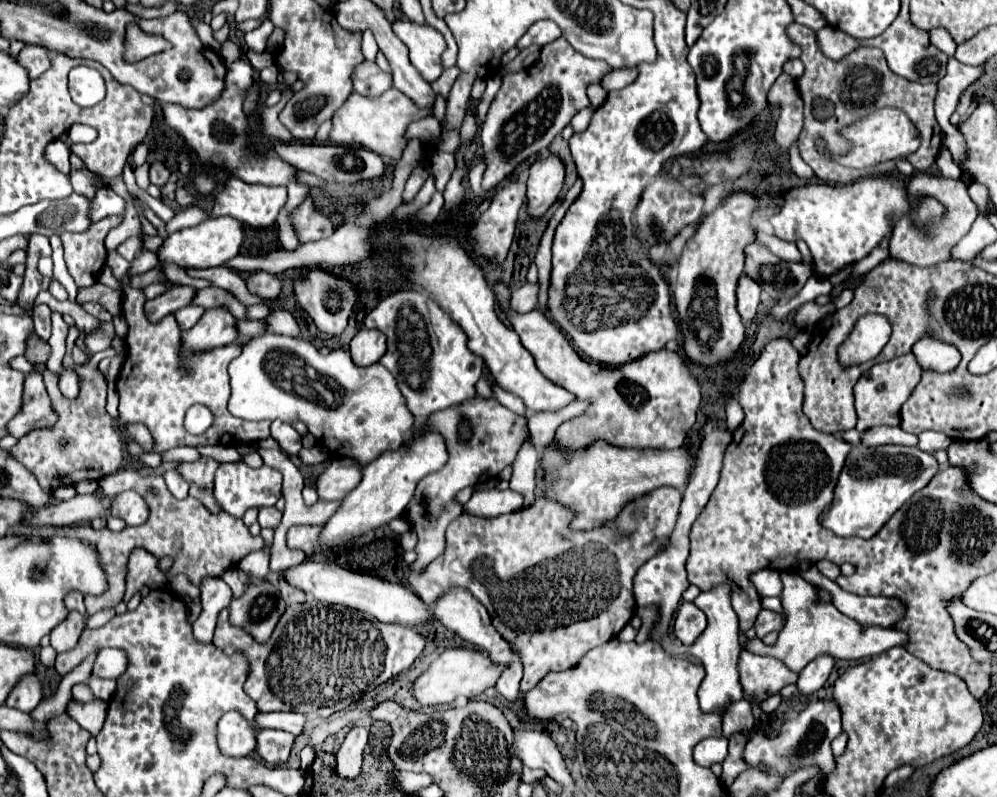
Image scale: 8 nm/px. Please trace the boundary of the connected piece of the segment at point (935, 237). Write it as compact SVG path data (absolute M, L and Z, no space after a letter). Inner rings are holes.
M914 173L908 189L910 189L912 203L916 203L924 195L936 195L936 199L940 199L948 207L948 215L944 223L940 223L940 227L928 227L928 231L920 231L920 227L912 227L912 219L908 217L900 219L890 239L890 257L918 267L932 267L942 261L948 261L952 257L952 247L960 241L960 235L966 235L970 231L970 219L976 219L978 215L978 209L970 199L966 186L961 180L948 179L942 177L940 173Z

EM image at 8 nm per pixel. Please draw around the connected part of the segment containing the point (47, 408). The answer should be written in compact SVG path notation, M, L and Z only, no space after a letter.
M38 371L30 373L24 383L24 407L16 419L8 425L10 435L24 437L32 429L46 429L58 421L58 415L50 403L48 391L42 383L42 375Z

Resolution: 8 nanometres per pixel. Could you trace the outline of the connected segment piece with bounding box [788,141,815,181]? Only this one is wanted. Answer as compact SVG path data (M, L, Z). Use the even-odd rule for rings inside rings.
M798 141L794 142L790 149L788 150L789 163L791 165L792 171L802 179L809 181L815 174L812 169L804 163L800 157L798 150Z

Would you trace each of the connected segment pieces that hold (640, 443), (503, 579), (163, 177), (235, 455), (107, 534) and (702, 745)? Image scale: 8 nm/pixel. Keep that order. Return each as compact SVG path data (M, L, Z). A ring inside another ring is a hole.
M498 283L494 289L502 309L508 313L514 331L518 333L522 345L532 353L532 357L536 359L536 367L540 369L540 373L544 377L548 377L552 383L568 389L570 393L576 395L576 399L586 399L590 405L588 409L570 419L564 421L558 431L558 443L564 447L580 447L584 443L590 443L592 439L608 439L610 443L616 445L634 445L634 447L662 447L662 445L684 445L692 425L696 423L696 407L700 405L700 387L696 383L696 379L690 375L689 362L685 357L680 357L674 351L668 349L660 349L660 351L652 351L648 355L644 355L642 359L636 359L632 363L624 363L620 367L606 367L606 365L598 365L598 363L590 363L584 361L568 343L568 339L564 337L564 333L552 323L548 321L548 317L540 311L532 311L526 315L520 315L516 311L510 309L508 305L508 297L510 291L506 289L504 283Z
M536 485L536 501L528 509L496 515L496 517L476 517L462 513L448 525L446 531L446 551L434 559L422 575L412 573L408 583L422 597L426 605L434 605L440 595L452 587L468 589L488 611L496 631L512 643L524 663L524 677L520 683L520 693L530 691L546 671L564 671L576 667L576 663L594 647L604 645L608 639L616 637L620 629L632 619L636 601L632 593L632 579L640 565L654 557L664 541L668 541L682 503L682 491L676 487L658 487L640 501L628 503L620 515L620 529L608 523L596 531L572 533L568 523L572 511L564 511L560 503L544 499Z
M160 161L150 163L150 183L162 187L168 183L168 177L170 177L170 171L164 167L164 163L160 163Z
M206 445L206 447L198 447L198 451L202 455L208 455L212 459L216 459L218 463L222 461L240 461L240 453L236 451L236 447L224 447L224 445Z
M134 469L130 471L116 471L110 475L104 475L98 481L100 489L104 495L112 497L122 493L124 489L134 489L138 495L144 497L150 513L148 513L148 521L138 525L138 527L124 527L122 531L94 531L90 525L84 527L72 527L72 531L76 531L76 535L80 535L82 539L88 539L90 543L96 543L98 553L100 553L100 563L104 563L104 571L108 571L108 585L110 589L100 595L100 597L86 597L86 609L88 615L94 615L102 609L114 609L126 591L126 573L128 573L128 557L132 553L132 549L142 547L146 551L150 551L156 557L172 557L172 567L170 571L166 571L166 577L176 577L176 575L186 575L190 583L200 585L202 579L206 577L222 577L224 571L228 567L238 565L248 553L258 551L264 547L264 539L262 537L252 537L248 527L242 523L242 519L232 519L230 515L218 513L218 515L208 515L206 507L192 499L176 499L174 495L170 495L170 491L166 489L164 477L142 477L136 475ZM148 489L154 489L156 495L152 495Z
M726 737L702 739L694 749L694 761L702 767L710 767L712 763L722 763L726 755L728 755L728 739Z

